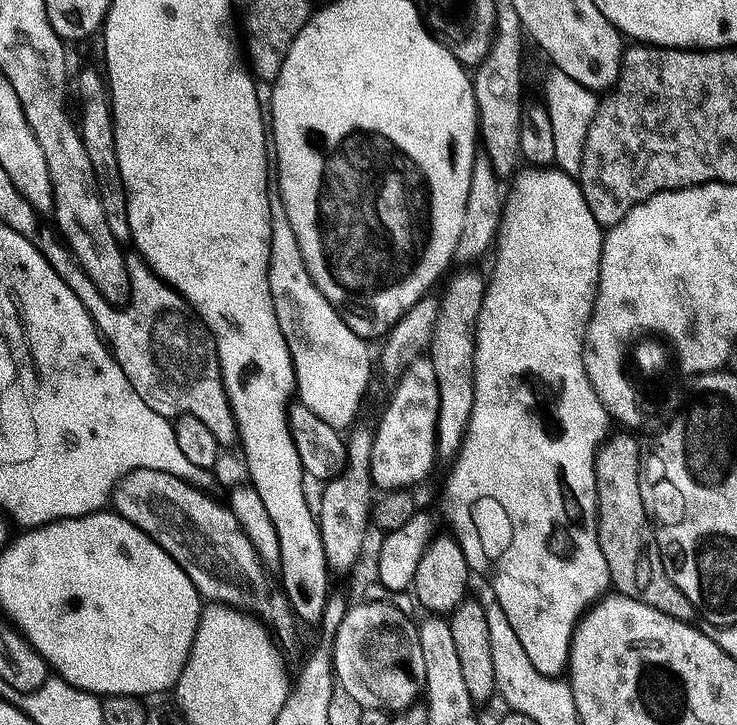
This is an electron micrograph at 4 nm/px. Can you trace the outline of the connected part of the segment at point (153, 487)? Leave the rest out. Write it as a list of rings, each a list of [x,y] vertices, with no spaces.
[[[138,470],[131,472],[116,487],[111,503],[115,515],[142,530],[142,534],[150,537],[159,548],[166,550],[166,554],[170,554],[170,558],[174,558],[174,562],[178,562],[178,566],[182,566],[205,601],[255,614],[270,626],[281,645],[290,643],[298,627],[291,602],[283,591],[272,592],[265,564],[231,508],[223,503],[220,505],[208,495],[212,494],[170,474],[162,474],[158,470]]]

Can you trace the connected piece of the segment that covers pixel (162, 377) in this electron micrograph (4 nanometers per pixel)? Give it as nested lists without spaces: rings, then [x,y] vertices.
[[[134,282],[131,286],[132,296],[125,304],[111,304],[99,294],[93,295],[93,300],[90,300],[92,321],[96,323],[101,337],[111,348],[118,366],[122,366],[126,378],[130,378],[130,386],[138,390],[138,398],[142,398],[142,402],[146,402],[146,406],[150,406],[154,414],[162,414],[169,418],[178,416],[199,418],[212,431],[214,438],[218,438],[225,453],[232,452],[235,448],[237,451],[240,431],[228,401],[216,339],[186,297],[181,296],[169,284],[155,283]]]

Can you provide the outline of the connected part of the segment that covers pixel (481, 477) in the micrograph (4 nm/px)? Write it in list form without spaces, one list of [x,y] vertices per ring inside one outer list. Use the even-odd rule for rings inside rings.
[[[529,167],[515,177],[506,196],[504,223],[495,249],[496,269],[488,280],[486,302],[482,306],[482,318],[478,330],[478,354],[476,355],[476,385],[470,397],[472,417],[468,420],[468,433],[464,436],[464,445],[460,448],[460,457],[448,476],[448,485],[444,488],[444,516],[448,519],[451,535],[462,546],[466,562],[473,573],[488,579],[492,587],[495,603],[510,618],[514,634],[518,634],[522,647],[526,650],[530,662],[534,662],[540,674],[563,677],[569,671],[572,659],[572,639],[576,626],[584,619],[584,613],[609,595],[612,588],[610,570],[606,558],[602,558],[600,549],[600,526],[596,511],[596,454],[601,444],[610,435],[610,417],[602,406],[588,373],[586,345],[588,342],[588,324],[592,321],[592,312],[596,309],[596,295],[600,289],[600,263],[604,253],[605,229],[590,214],[586,198],[579,183],[573,177],[551,167]]]

